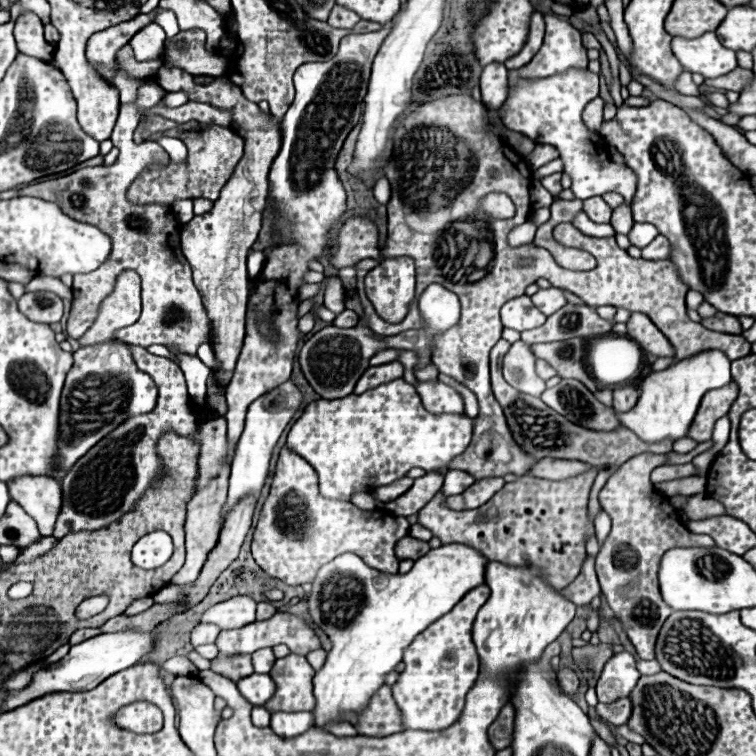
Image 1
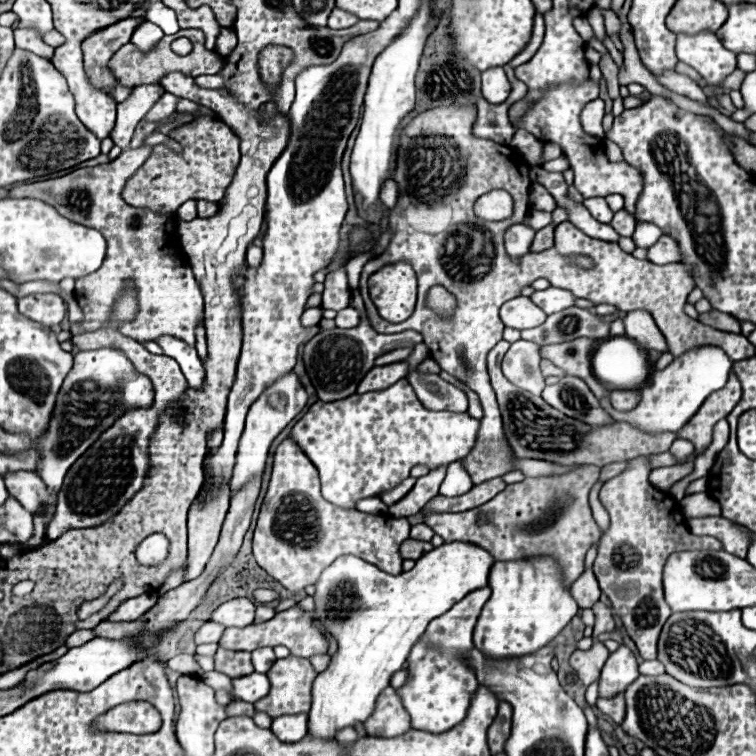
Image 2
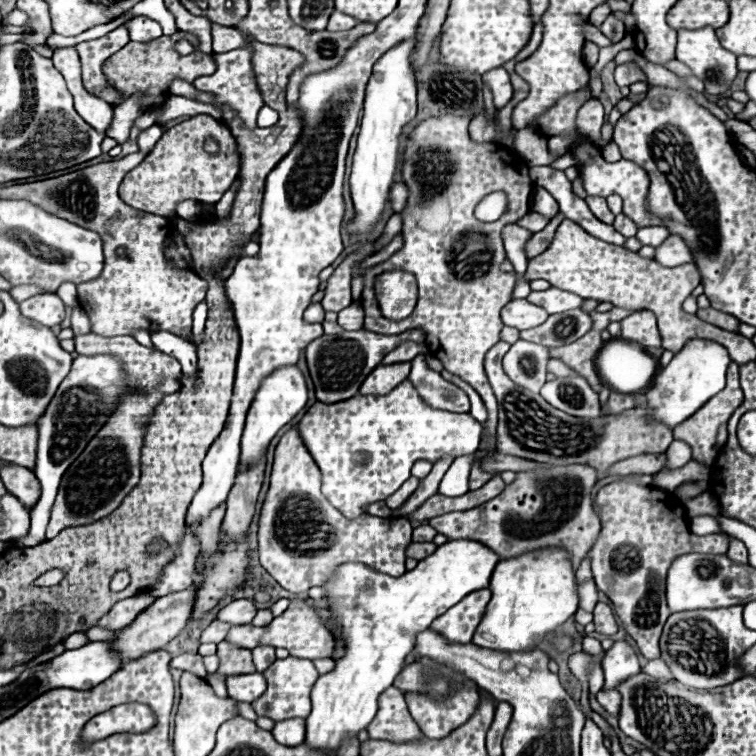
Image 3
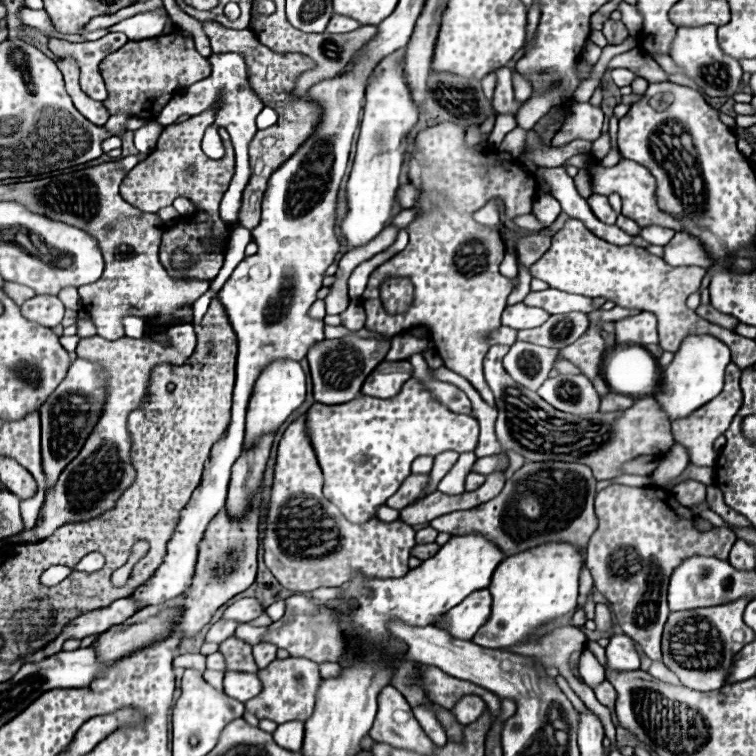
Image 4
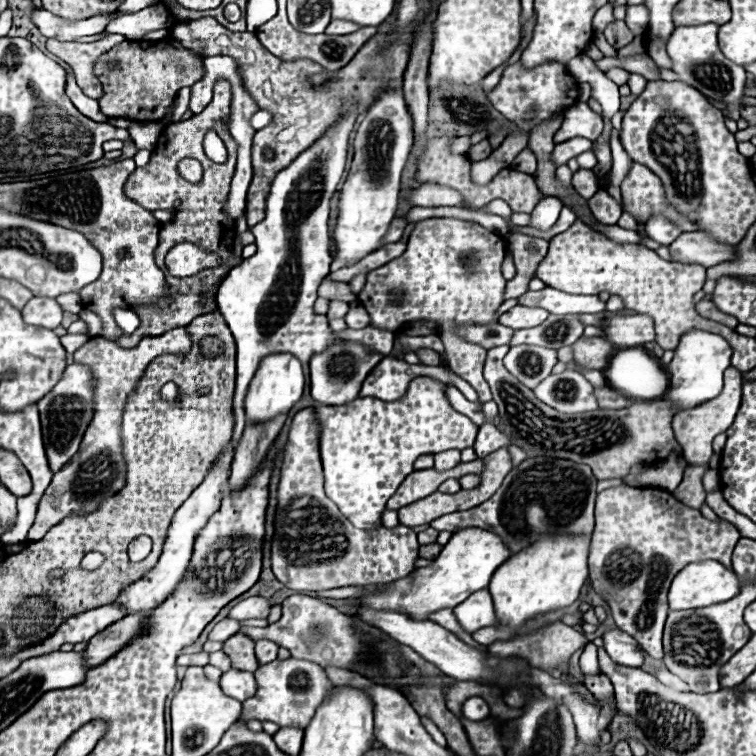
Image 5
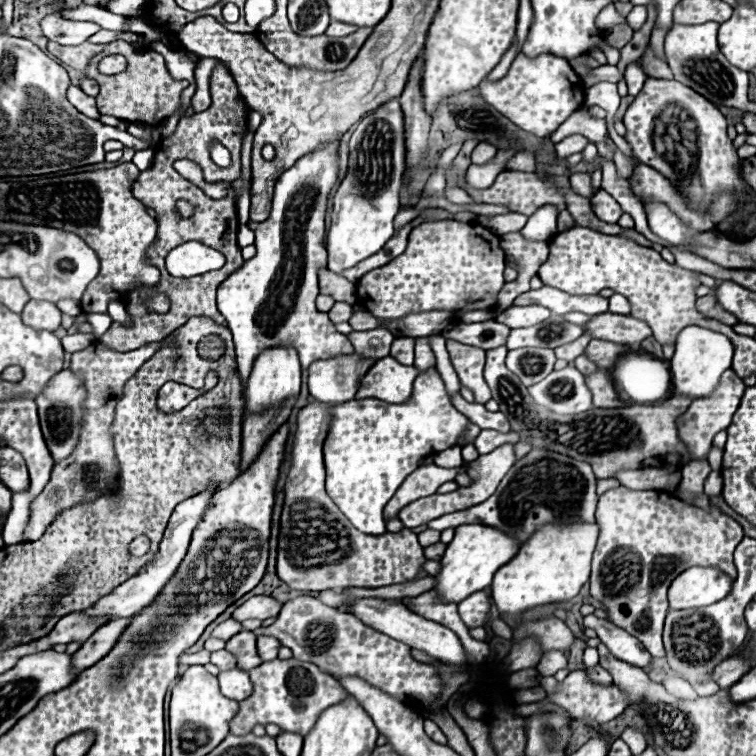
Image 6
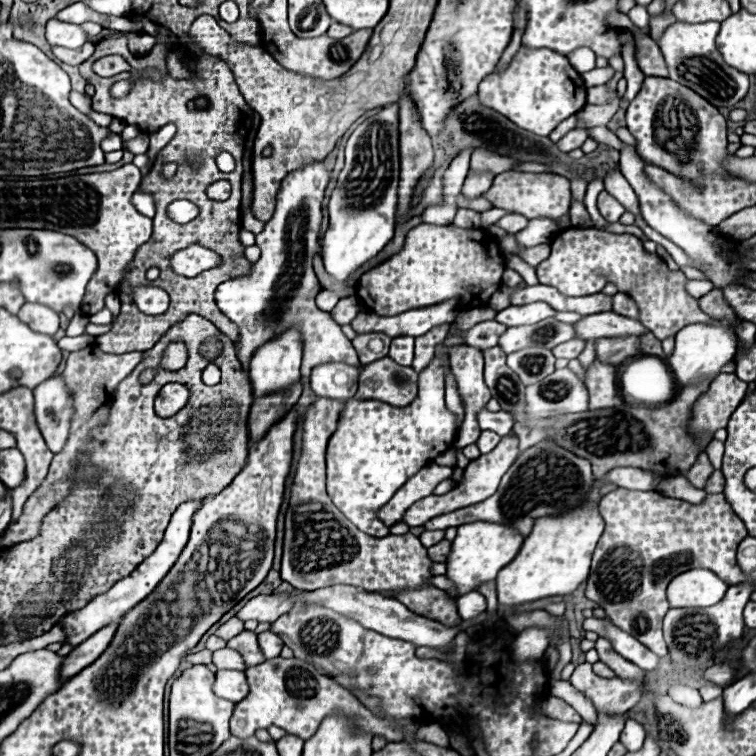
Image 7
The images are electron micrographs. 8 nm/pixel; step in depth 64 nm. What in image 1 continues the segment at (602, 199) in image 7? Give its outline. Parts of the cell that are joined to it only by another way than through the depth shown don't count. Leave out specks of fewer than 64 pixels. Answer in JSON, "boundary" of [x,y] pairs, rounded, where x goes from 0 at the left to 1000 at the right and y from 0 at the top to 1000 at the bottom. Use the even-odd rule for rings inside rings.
{"boundary":[[[794,259],[775,262],[772,265],[772,280],[786,294],[807,294],[807,286],[810,286],[810,275]]]}

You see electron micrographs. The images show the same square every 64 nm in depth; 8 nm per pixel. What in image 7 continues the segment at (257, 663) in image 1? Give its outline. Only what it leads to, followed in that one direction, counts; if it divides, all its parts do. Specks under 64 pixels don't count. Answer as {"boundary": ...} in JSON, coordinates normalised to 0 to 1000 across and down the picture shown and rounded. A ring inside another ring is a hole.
{"boundary":[[[357,833],[341,839],[341,852],[344,852],[347,865],[349,865],[354,873],[370,868],[370,860],[373,860],[373,854],[376,854],[373,847],[370,847],[365,839],[360,839]]]}

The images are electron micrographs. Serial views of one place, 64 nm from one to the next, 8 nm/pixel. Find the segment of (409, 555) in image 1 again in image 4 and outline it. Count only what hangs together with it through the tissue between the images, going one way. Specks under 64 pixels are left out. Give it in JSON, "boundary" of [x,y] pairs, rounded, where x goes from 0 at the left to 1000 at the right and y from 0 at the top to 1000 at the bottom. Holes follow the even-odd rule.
{"boundary":[[[571,717],[571,720],[550,720],[548,725],[545,725],[545,735],[550,735],[550,738],[556,738],[556,741],[563,741],[563,738],[569,738],[569,735],[574,735],[577,730],[579,730],[579,720],[577,717]]]}

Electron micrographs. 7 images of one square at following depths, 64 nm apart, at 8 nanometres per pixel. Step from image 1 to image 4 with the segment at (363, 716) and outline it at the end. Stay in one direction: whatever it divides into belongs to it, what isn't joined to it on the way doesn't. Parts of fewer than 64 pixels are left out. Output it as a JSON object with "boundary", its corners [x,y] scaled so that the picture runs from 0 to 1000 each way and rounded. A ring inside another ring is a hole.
{"boundary":[[[511,907],[500,926],[500,944],[489,963],[489,976],[521,989],[556,992],[561,997],[574,992],[574,984],[563,976],[542,939],[545,937],[537,923],[521,907]]]}

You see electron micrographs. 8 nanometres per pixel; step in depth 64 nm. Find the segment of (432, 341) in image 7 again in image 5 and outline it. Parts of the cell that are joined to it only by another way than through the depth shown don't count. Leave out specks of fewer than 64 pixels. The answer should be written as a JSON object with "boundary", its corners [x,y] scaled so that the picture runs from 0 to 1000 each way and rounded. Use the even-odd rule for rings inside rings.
{"boundary":[[[569,460],[553,463],[550,468],[553,468],[553,474],[556,474],[556,479],[558,479],[561,484],[582,484],[582,481],[585,481],[585,479],[582,479],[582,468],[574,466],[574,463],[569,463]]]}

